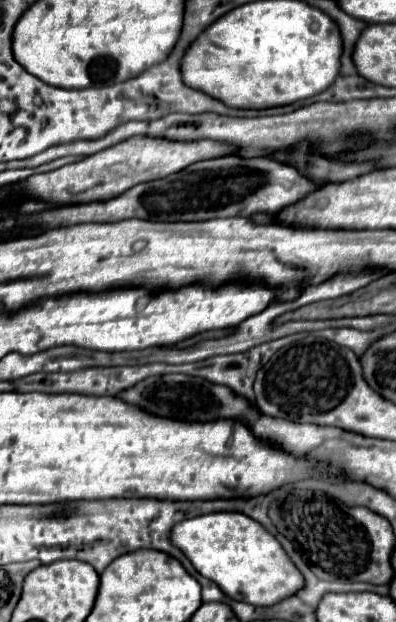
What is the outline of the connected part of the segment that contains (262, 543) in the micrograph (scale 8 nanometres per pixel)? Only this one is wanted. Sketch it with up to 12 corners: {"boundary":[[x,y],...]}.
{"boundary":[[242,512],[174,526],[172,542],[234,600],[304,588],[282,544]]}

